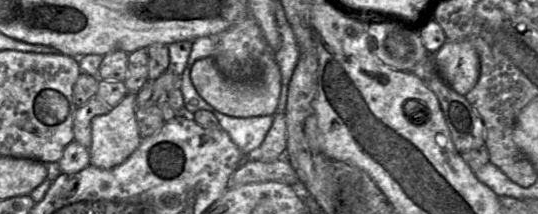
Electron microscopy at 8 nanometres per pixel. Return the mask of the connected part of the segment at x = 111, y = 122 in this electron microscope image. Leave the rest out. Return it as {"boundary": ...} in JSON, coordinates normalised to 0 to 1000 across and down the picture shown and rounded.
{"boundary":[[[238,439],[201,533],[177,542],[169,570],[171,673],[165,692],[167,771],[204,790],[234,752],[260,682],[264,640],[253,551],[253,449]]]}

